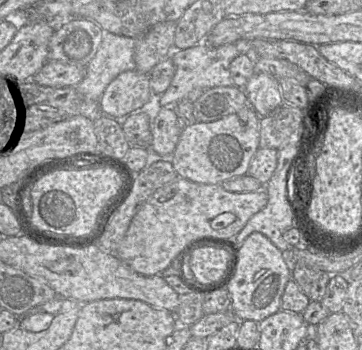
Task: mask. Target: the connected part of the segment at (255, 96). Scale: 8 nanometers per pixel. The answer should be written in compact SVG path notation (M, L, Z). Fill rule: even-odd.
M256 72L244 87L248 104L265 117L284 103L279 82L270 75Z

